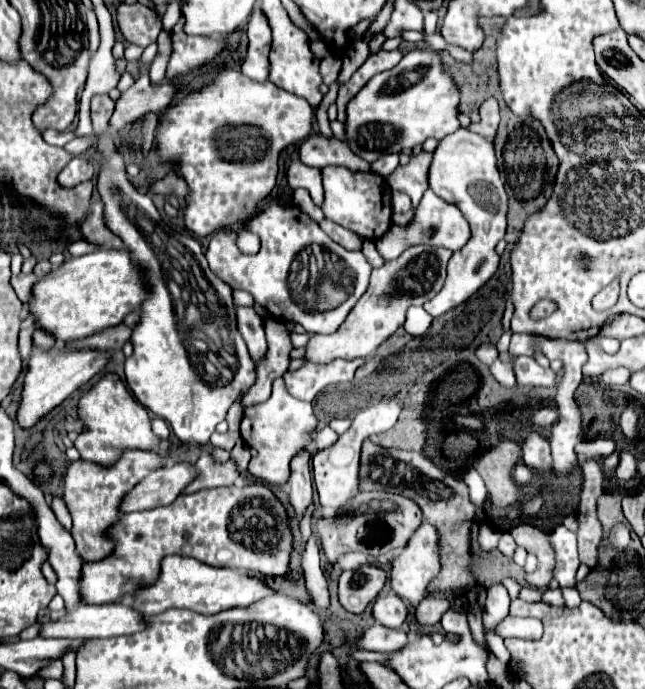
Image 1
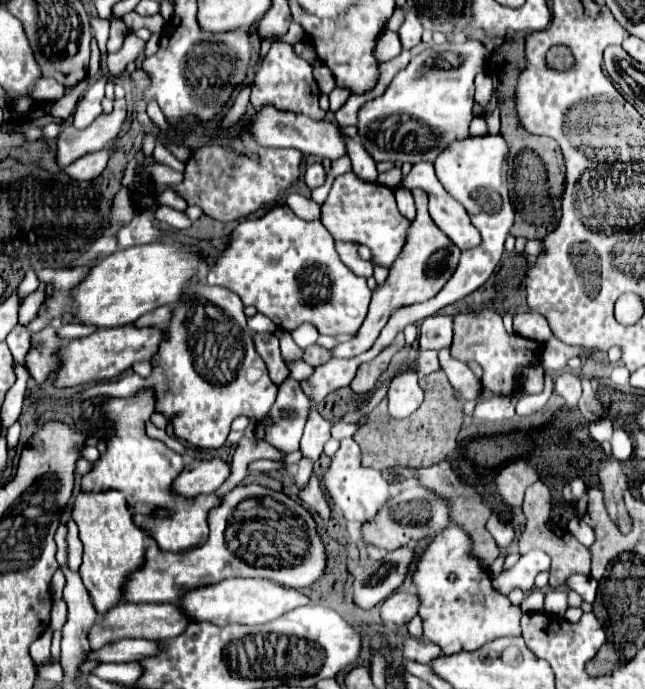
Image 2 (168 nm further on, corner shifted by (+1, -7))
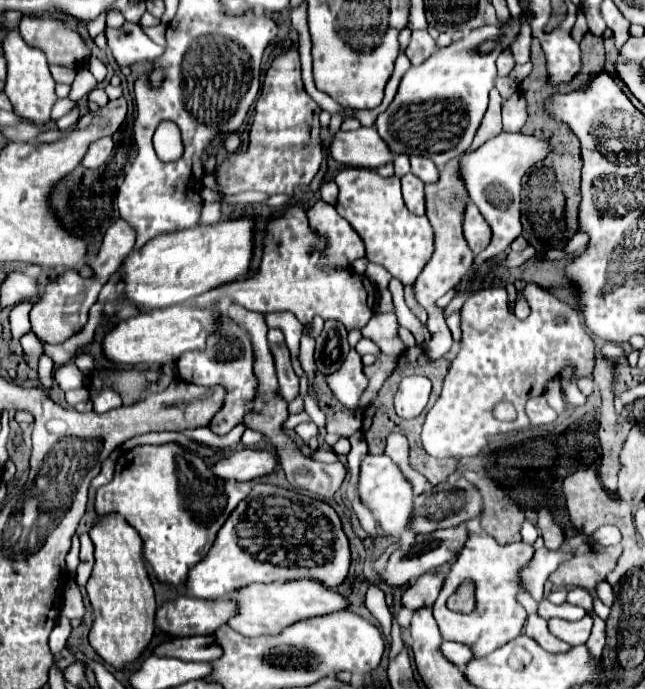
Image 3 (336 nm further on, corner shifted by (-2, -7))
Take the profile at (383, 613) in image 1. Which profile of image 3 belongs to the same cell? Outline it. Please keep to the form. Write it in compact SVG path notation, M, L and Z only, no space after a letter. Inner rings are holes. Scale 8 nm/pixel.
M438 571L422 575L420 579L416 579L416 581L406 589L406 593L404 593L404 597L402 597L402 603L404 603L406 607L410 607L412 611L416 611L416 609L420 609L420 607L430 607L430 605L434 605L434 601L438 599L440 589L442 589L442 585L444 585L444 577L446 577L446 575L444 575L444 573L438 573Z

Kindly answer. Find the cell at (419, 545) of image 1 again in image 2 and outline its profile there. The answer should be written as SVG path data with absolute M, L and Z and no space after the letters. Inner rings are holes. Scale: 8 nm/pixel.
M447 527L443 533L439 533L437 537L433 537L417 555L415 559L415 571L411 575L413 585L415 585L415 593L419 597L419 617L423 619L423 635L439 645L443 649L443 653L453 653L453 651L473 651L475 647L481 647L493 639L499 637L521 637L521 611L517 605L513 605L505 595L495 593L489 573L485 569L479 567L477 559L473 559L469 555L471 551L471 541L465 535L465 531L457 531L453 527ZM449 573L455 573L459 583L451 583L447 579Z

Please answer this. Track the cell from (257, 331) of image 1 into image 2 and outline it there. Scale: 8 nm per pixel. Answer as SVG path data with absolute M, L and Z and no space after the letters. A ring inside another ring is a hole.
M257 333L257 335L253 335L253 345L255 345L257 353L261 355L261 359L265 361L271 381L275 385L279 385L283 379L287 379L289 371L285 367L281 351L279 351L279 339L273 333Z

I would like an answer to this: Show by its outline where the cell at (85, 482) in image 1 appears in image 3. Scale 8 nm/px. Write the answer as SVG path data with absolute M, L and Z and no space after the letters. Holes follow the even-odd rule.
M118 515L100 519L96 527L92 527L90 539L96 547L96 563L86 585L94 609L94 623L88 639L103 661L122 669L124 665L140 659L154 637L154 589L144 567L140 537L124 523L124 519L118 519Z

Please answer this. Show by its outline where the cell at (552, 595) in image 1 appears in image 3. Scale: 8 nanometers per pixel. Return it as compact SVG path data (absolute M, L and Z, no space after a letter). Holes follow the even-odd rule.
M592 613L590 617L592 617L593 620L593 627L586 645L590 649L594 659L599 659L606 641L606 624L605 621L600 619L595 613Z

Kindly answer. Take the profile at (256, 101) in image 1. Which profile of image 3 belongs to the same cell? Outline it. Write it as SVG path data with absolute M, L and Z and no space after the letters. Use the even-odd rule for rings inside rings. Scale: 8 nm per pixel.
M360 127L356 131L338 131L330 145L332 157L348 167L378 169L392 163L394 153L376 133L376 127Z

